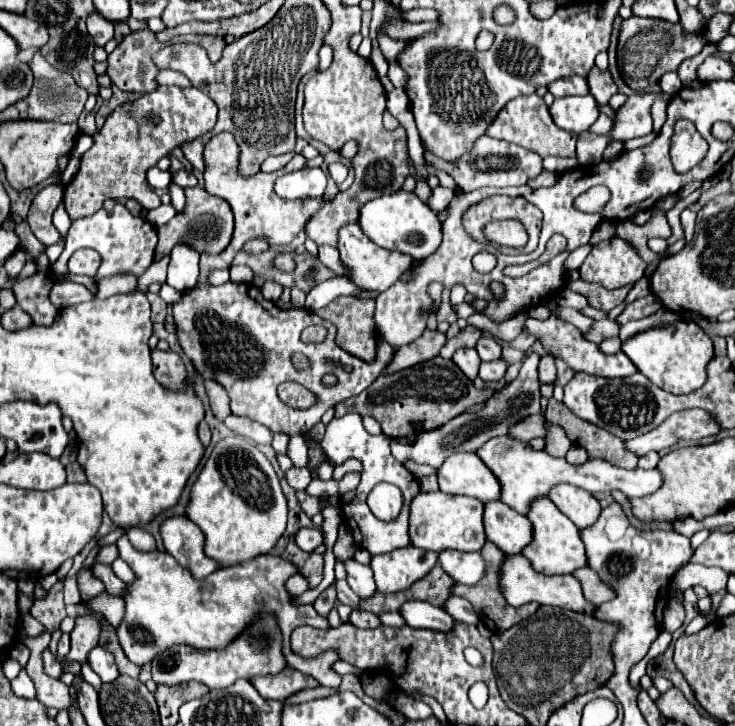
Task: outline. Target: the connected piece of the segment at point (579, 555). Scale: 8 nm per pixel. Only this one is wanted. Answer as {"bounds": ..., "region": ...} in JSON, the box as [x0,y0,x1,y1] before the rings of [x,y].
{"bounds":[522,496,586,574],"region":[[[540,496],[532,500],[528,516],[532,522],[532,544],[524,546],[522,556],[526,556],[536,572],[542,574],[572,574],[576,568],[586,566],[584,560],[584,544],[580,540],[580,530],[566,518],[548,496]]]}

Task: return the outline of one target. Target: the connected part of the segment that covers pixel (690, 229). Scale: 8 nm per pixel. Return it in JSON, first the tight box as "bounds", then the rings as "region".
{"bounds":[680,208,696,242],"region":[[[688,208],[680,214],[680,224],[682,224],[682,230],[684,230],[686,242],[690,242],[692,236],[694,236],[694,220],[696,220],[696,214],[692,210],[688,210]]]}

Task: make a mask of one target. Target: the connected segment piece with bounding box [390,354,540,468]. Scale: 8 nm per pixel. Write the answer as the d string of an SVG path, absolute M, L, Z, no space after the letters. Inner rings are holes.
M530 354L526 358L518 378L514 382L510 382L506 388L502 388L500 392L496 392L496 396L492 396L492 400L488 400L482 410L470 412L470 414L460 414L456 420L450 420L448 424L444 424L444 426L440 426L440 428L436 428L432 432L422 432L416 438L416 442L412 442L412 444L400 444L398 440L392 440L390 442L392 456L398 462L404 462L406 458L412 458L416 464L428 464L432 468L440 468L444 458L458 452L458 450L460 452L476 452L490 438L506 436L514 424L518 424L520 420L540 412L538 360L540 358L536 354Z

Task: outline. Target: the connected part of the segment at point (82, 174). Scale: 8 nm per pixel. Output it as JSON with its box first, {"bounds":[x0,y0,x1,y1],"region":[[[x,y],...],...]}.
{"bounds":[64,86,216,220],"region":[[[160,86],[134,102],[116,108],[94,134],[94,146],[82,154],[82,168],[64,188],[64,208],[72,220],[94,214],[106,200],[134,198],[144,210],[160,206],[160,196],[148,186],[146,170],[180,144],[210,132],[216,124],[216,104],[198,88]]]}

